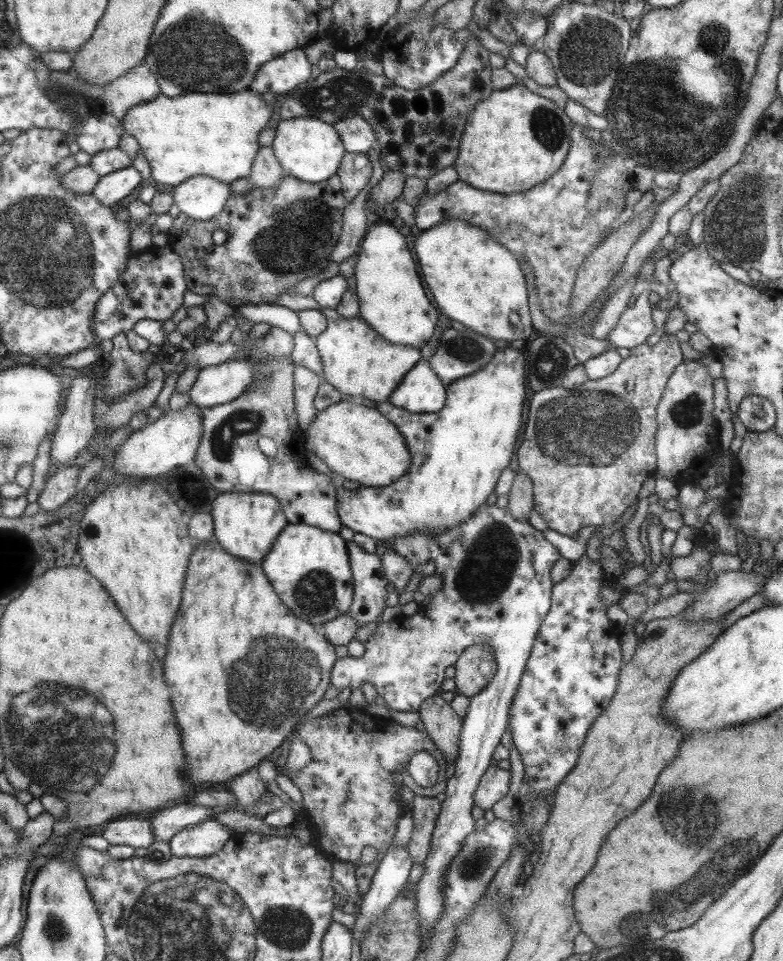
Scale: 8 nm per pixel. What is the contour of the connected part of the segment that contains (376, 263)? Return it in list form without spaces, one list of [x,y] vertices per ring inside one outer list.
[[[381,222],[369,227],[362,239],[353,274],[358,317],[383,340],[419,350],[435,330],[437,312],[425,296],[405,238],[395,227],[391,228],[387,223]]]

